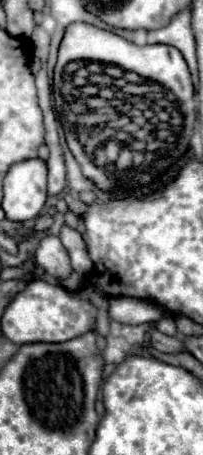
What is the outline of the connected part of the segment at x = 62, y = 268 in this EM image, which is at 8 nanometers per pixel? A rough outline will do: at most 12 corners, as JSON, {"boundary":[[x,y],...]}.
{"boundary":[[53,235],[39,241],[37,267],[57,279],[73,273],[67,249]]}

